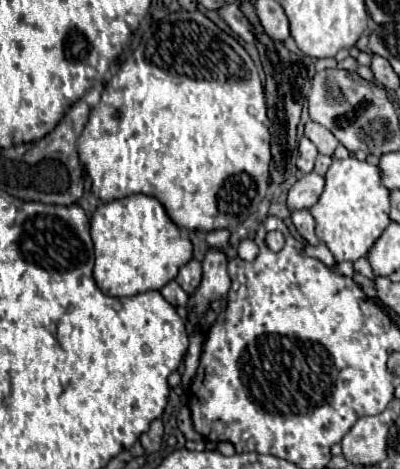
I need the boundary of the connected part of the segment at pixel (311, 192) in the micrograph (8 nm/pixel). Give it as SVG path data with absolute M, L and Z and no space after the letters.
M309 172L305 176L301 176L295 186L289 190L289 198L287 204L291 210L301 210L301 208L311 208L325 186L325 178L319 176L317 172Z

